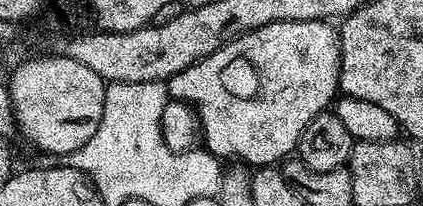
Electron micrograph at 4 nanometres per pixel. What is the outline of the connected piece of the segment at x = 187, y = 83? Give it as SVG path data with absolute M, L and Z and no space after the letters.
M307 19L306 21L294 21L293 23L271 23L265 27L259 27L256 31L247 31L224 43L210 57L190 65L182 73L172 76L167 80L166 90L173 100L191 103L196 109L196 115L200 118L200 129L202 132L202 143L207 150L217 157L224 155L237 155L239 162L251 165L253 168L266 167L279 164L289 158L297 150L302 133L318 113L329 110L333 106L338 95L340 85L340 32L331 22L322 19Z

